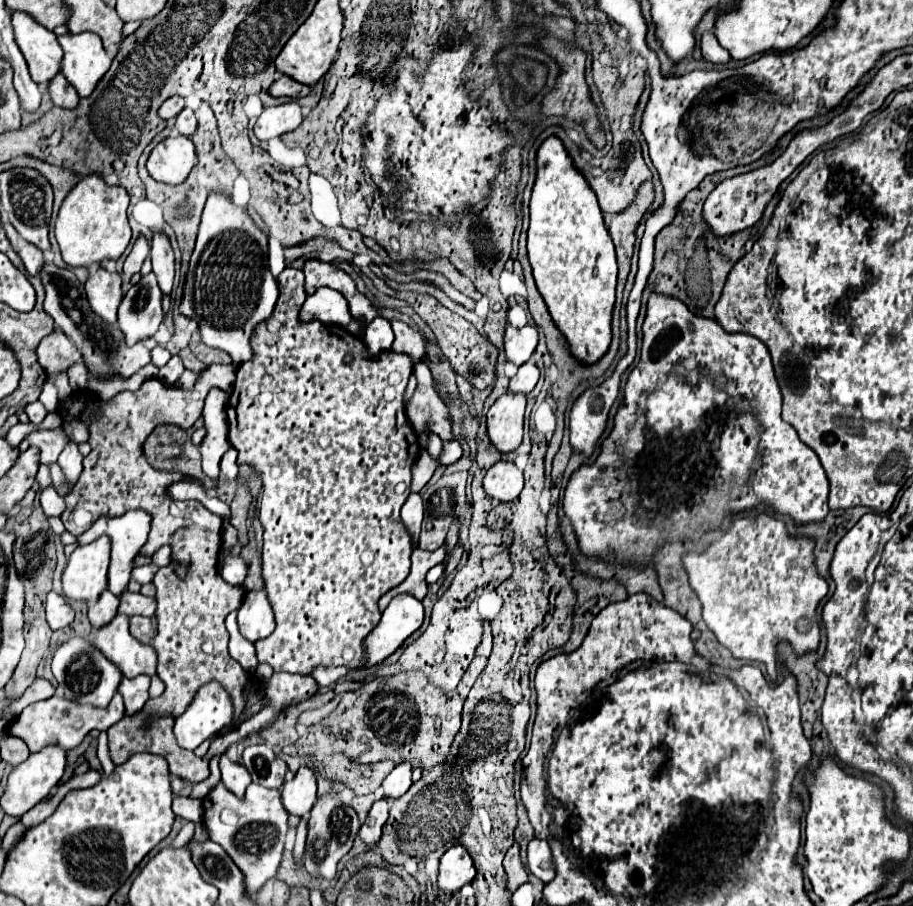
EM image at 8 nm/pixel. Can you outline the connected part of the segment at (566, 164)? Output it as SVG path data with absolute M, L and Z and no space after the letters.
M549 137L537 153L537 179L531 195L531 225L527 237L529 263L533 267L533 277L537 289L549 309L555 327L567 341L569 353L585 365L597 363L611 345L611 315L615 303L615 281L617 281L617 261L615 247L609 231L603 223L603 213L599 209L597 197L591 191L585 177L573 167L563 143L557 137Z

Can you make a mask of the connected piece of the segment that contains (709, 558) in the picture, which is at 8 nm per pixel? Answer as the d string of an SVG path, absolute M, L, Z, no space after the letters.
M767 513L757 517L733 519L725 535L713 541L703 553L683 553L681 563L689 575L689 585L699 597L703 605L703 619L707 627L713 631L717 641L731 651L735 659L759 661L765 663L771 681L777 681L777 645L791 645L797 657L817 651L819 647L819 629L811 629L809 633L799 633L795 629L799 619L815 621L817 607L821 599L829 593L827 581L817 573L815 555L813 555L815 539L813 537L793 537L781 519L773 519Z

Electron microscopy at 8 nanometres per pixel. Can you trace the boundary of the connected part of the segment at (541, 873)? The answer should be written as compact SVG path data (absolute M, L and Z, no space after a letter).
M533 839L527 849L527 865L535 877L539 877L543 883L549 883L555 877L555 863L549 843Z

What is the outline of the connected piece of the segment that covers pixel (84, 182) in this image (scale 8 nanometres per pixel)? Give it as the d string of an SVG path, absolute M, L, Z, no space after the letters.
M97 173L83 177L65 197L55 223L55 237L63 261L71 267L89 267L103 259L119 259L131 239L127 207L129 193L125 187L111 187Z

